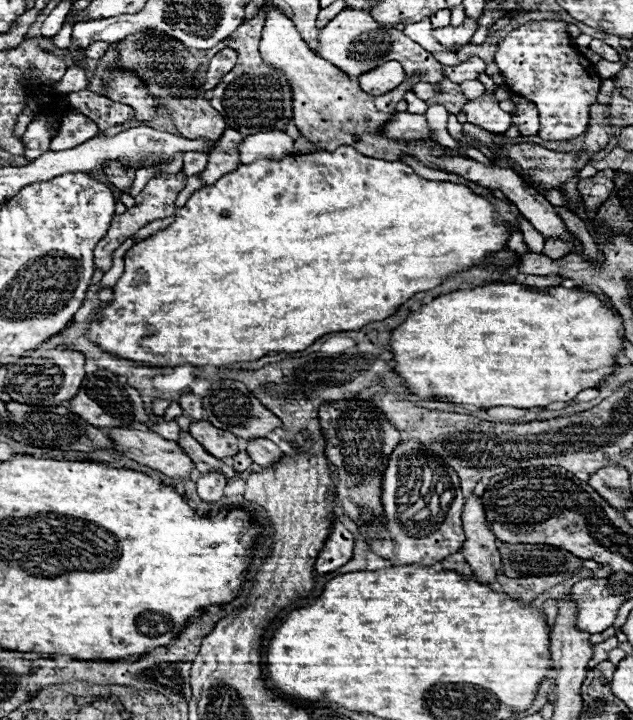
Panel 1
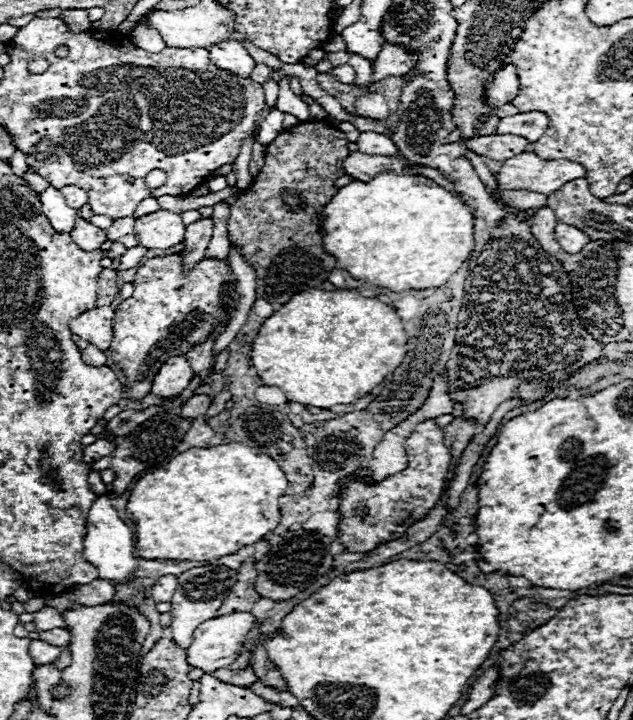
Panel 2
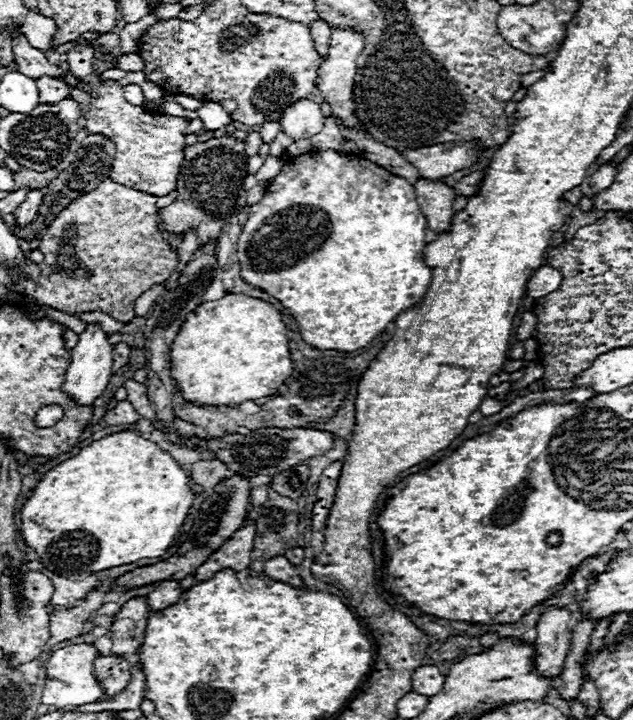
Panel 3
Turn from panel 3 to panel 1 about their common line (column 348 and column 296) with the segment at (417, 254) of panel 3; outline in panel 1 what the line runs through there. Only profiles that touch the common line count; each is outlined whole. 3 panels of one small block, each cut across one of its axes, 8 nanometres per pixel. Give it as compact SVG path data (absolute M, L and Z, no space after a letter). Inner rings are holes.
M340 146L336 148L334 152L314 152L314 154L292 154L292 156L286 156L282 160L258 160L254 164L248 164L248 166L238 166L238 170L234 170L232 174L226 174L222 176L216 184L212 186L206 186L202 190L196 190L190 200L186 202L184 208L178 210L178 216L174 220L174 224L170 224L168 228L160 230L158 234L150 236L148 240L142 240L140 244L136 244L128 256L124 258L124 274L122 278L118 280L118 284L114 286L114 300L104 306L100 310L100 314L96 316L96 320L90 322L90 328L86 332L86 336L98 344L104 352L110 352L110 354L116 354L118 358L126 358L126 360L136 360L136 362L148 362L152 366L184 366L184 364L190 364L190 366L228 366L228 364L234 364L234 362L250 362L250 360L258 360L266 354L272 354L272 352L300 352L300 350L306 350L308 346L312 346L318 338L322 338L324 334L330 334L330 332L344 332L344 330L358 330L370 322L380 322L384 318L390 318L394 316L394 312L406 302L410 300L414 294L418 292L426 292L426 290L432 290L440 284L444 284L452 274L458 274L458 272L466 272L468 268L476 266L478 262L482 262L482 256L490 256L494 252L500 252L508 240L510 240L510 234L514 230L520 230L518 226L518 218L522 218L522 214L518 212L518 208L510 202L510 200L500 200L496 196L480 196L476 194L474 190L470 190L468 186L464 184L454 184L454 182L438 182L438 180L426 180L422 176L418 176L410 166L406 166L404 162L388 162L388 160L378 160L378 158L370 158L370 156L364 156L360 154L358 150L354 150L352 146Z

